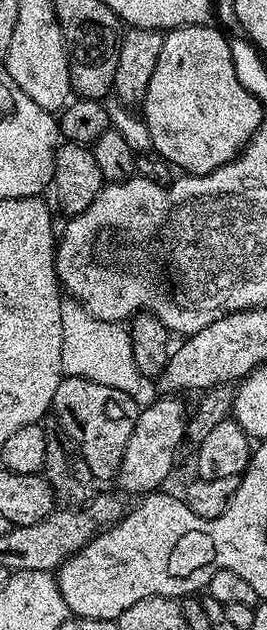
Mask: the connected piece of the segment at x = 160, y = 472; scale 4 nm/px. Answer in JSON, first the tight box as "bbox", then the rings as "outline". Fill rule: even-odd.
{"bbox":[116,396,187,496],"outline":[[[177,396],[154,397],[149,407],[142,409],[137,415],[135,432],[131,432],[131,440],[127,440],[127,452],[123,452],[121,467],[117,469],[116,485],[119,484],[129,494],[144,496],[162,489],[161,486],[169,478],[173,470],[173,457],[177,454],[181,442],[186,441],[185,423],[187,406]]]}

